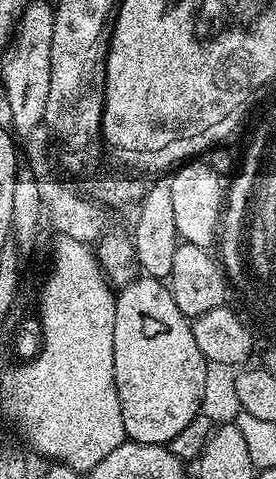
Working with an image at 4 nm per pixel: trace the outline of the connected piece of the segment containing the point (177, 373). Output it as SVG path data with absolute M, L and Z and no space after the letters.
M145 274L139 275L138 279L117 293L114 305L114 377L126 439L141 444L169 445L170 440L176 438L176 434L180 434L180 430L184 430L184 426L188 426L188 422L201 413L208 361L204 354L200 354L200 346L196 346L191 321L176 306L176 298L172 298L169 287L163 281L153 280Z

